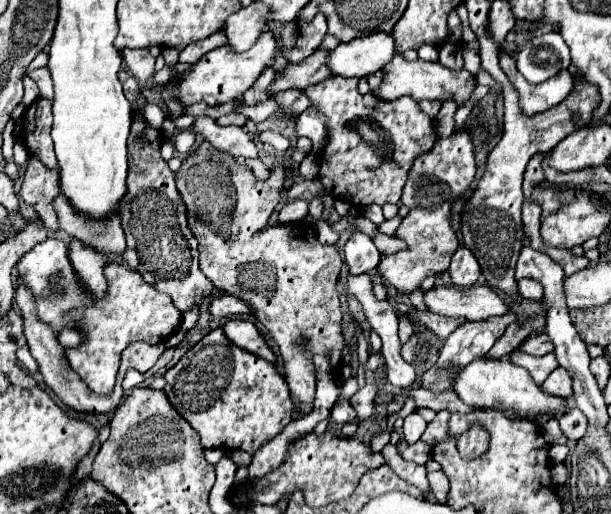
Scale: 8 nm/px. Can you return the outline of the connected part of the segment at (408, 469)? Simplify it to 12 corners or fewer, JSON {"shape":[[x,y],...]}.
{"shape":[[392,444],[382,456],[400,478],[418,486],[428,498],[424,466],[404,460]]}

